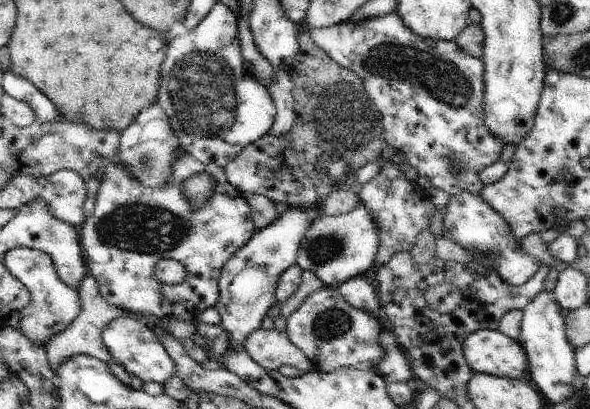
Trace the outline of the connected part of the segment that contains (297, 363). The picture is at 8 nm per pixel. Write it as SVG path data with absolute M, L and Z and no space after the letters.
M277 328L253 330L245 342L245 350L266 370L278 370L285 365L294 366L301 372L314 368L311 360L287 339L285 332L279 332Z

